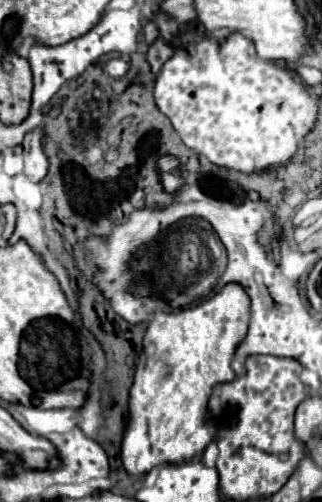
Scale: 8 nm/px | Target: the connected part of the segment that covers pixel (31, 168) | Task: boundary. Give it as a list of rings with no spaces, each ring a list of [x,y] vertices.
[[[30,132],[24,136],[22,142],[22,156],[24,156],[24,174],[32,182],[40,182],[46,176],[48,170],[48,158],[42,152],[42,134],[40,132]]]

